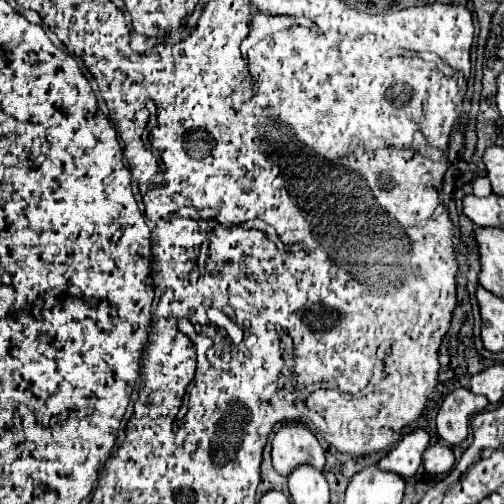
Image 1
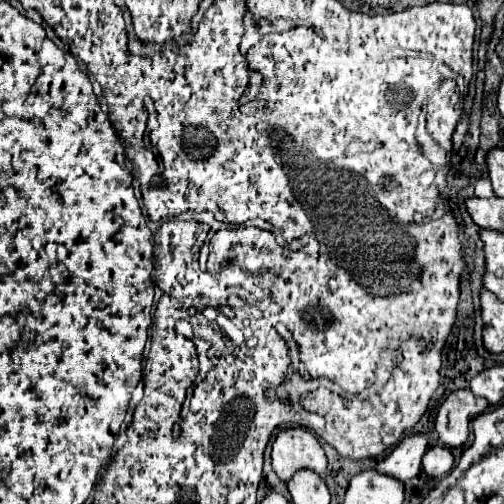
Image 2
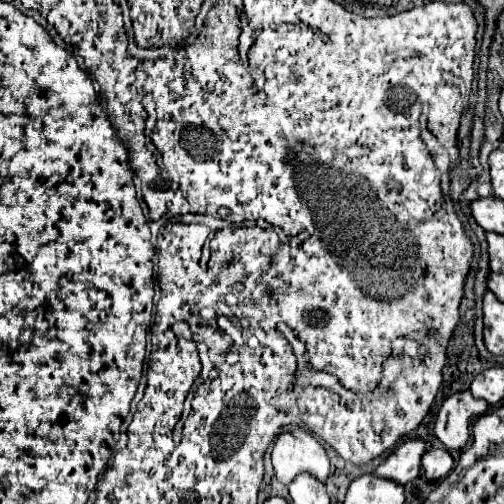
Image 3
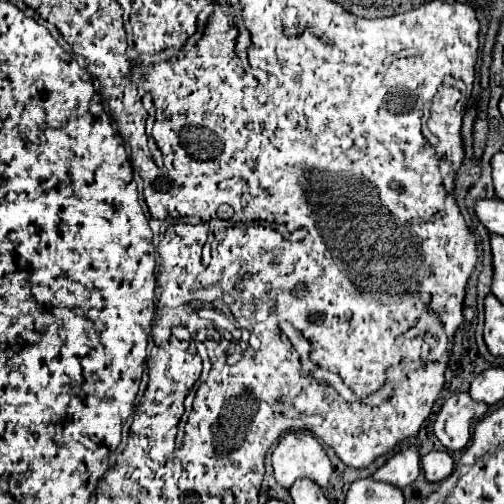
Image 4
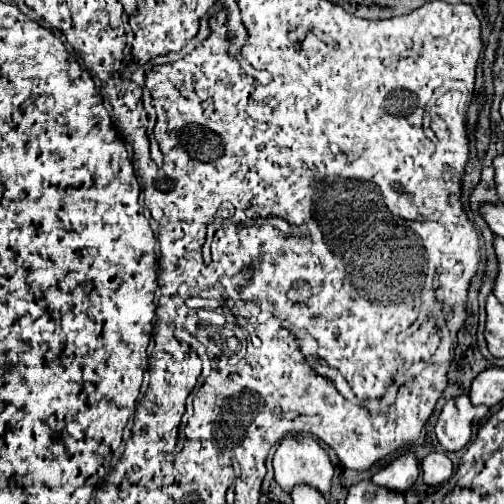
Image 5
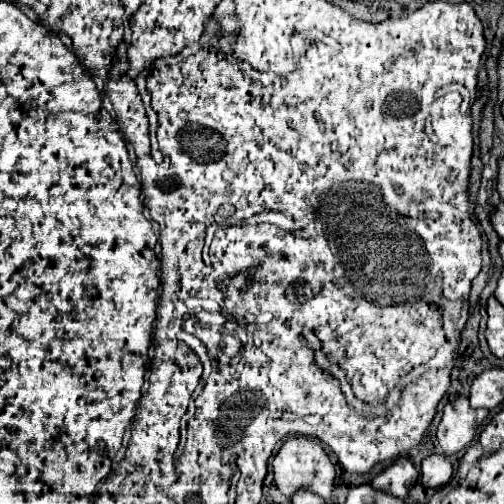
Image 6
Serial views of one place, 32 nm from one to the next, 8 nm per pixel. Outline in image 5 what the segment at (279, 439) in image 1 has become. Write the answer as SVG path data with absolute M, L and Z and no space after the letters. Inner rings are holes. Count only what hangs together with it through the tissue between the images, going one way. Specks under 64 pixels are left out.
M296 434L296 436L284 438L274 454L274 480L286 494L292 494L292 488L296 484L312 484L312 488L316 488L320 494L328 498L332 488L332 476L334 476L334 466L328 454L308 434Z

